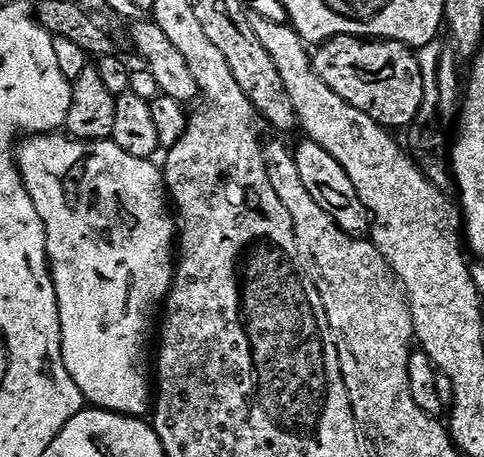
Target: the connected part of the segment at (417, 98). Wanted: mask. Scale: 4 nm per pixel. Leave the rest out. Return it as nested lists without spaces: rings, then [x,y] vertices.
[[[344,34],[320,43],[312,59],[319,80],[323,80],[335,96],[343,96],[351,108],[367,112],[371,120],[386,128],[409,128],[417,122],[417,113],[425,95],[423,72],[419,68],[417,54],[402,42],[366,40]]]

